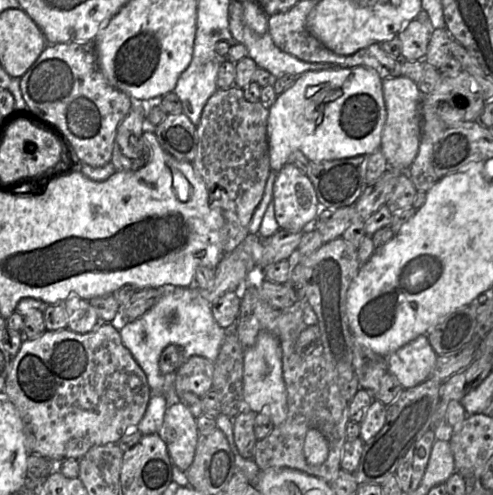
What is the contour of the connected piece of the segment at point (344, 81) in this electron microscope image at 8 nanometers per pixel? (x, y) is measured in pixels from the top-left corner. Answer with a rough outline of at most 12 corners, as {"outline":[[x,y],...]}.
{"outline":[[368,67],[307,71],[269,108],[270,169],[369,156],[386,120]]}

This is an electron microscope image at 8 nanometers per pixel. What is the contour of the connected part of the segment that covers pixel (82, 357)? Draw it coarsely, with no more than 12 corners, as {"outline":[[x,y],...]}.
{"outline":[[100,322],[24,338],[3,396],[31,453],[79,461],[152,390]]}

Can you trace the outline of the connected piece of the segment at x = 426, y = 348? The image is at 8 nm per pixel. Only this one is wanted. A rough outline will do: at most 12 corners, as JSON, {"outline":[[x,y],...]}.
{"outline":[[422,334],[386,357],[404,389],[431,377],[437,356]]}

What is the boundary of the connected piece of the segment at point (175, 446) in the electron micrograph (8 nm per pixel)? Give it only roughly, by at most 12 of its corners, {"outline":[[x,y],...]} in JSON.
{"outline":[[171,402],[158,434],[185,472],[199,438],[196,418]]}

